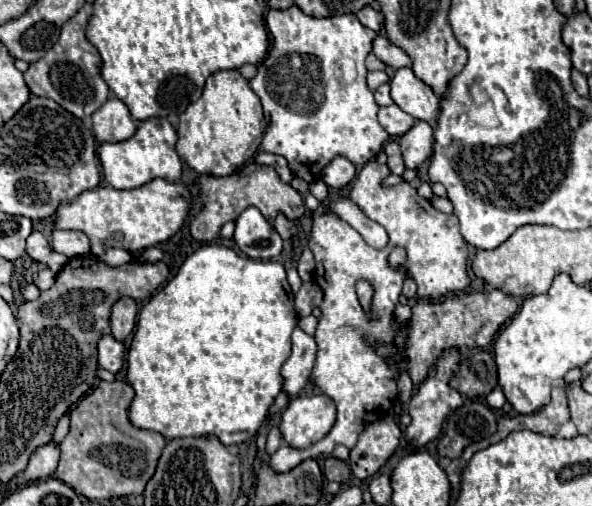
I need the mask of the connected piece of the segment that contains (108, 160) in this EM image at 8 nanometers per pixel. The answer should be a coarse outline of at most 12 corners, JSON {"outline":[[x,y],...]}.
{"outline":[[148,118],[132,138],[100,144],[118,190],[180,180],[176,130]]}

